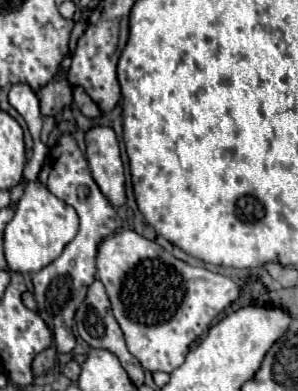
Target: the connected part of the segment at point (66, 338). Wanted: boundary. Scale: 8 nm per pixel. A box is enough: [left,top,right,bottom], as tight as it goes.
[33,133,121,375]

